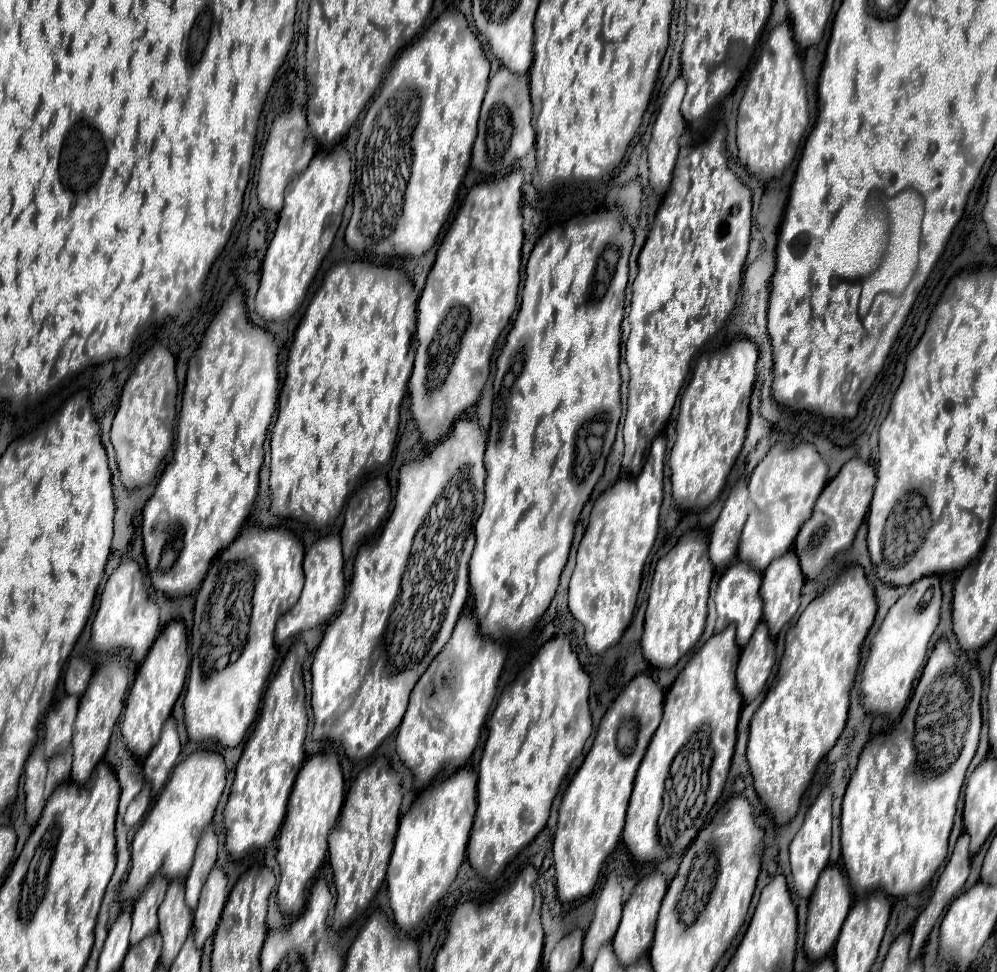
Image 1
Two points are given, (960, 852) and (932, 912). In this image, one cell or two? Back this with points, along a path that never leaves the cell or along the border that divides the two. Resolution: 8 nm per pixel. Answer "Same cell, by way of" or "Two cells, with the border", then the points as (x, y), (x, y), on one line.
Same cell, by way of (955, 882)

